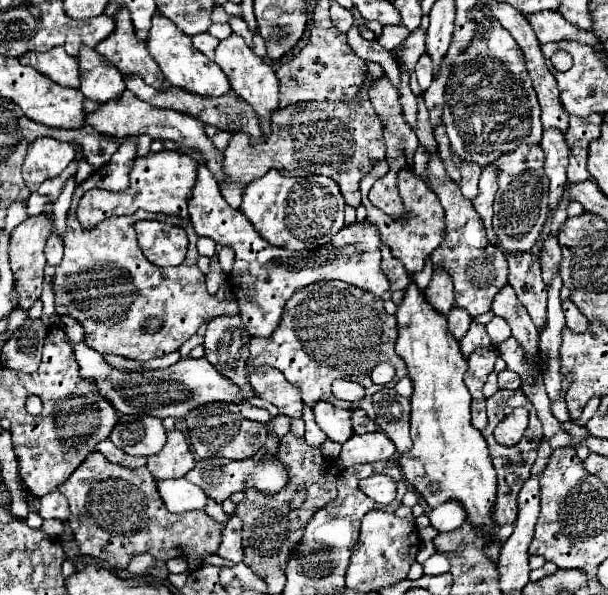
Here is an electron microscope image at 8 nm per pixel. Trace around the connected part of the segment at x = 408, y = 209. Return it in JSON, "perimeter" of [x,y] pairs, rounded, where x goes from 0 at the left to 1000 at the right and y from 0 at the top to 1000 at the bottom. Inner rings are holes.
{"perimeter":[[[627,269],[627,272],[613,272],[610,276],[610,289],[600,292],[594,299],[594,309],[590,309],[590,319],[594,319],[594,329],[597,329],[597,346],[604,353],[604,370],[610,376],[617,376],[623,383],[623,393],[627,393],[627,403],[643,417],[643,427],[663,440],[663,447],[669,450],[669,457],[683,461],[696,450],[696,440],[699,434],[729,407],[732,400],[732,356],[719,336],[715,326],[709,326],[709,319],[702,316],[702,309],[689,299],[683,299],[679,286],[660,286],[656,296],[653,296],[653,316],[656,316],[656,329],[660,329],[660,339],[666,346],[666,366],[660,370],[650,370],[643,363],[637,363],[633,356],[627,356],[623,350],[617,350],[607,336],[604,336],[604,326],[613,313],[617,303],[630,299],[640,286],[640,276],[637,269]]]}

